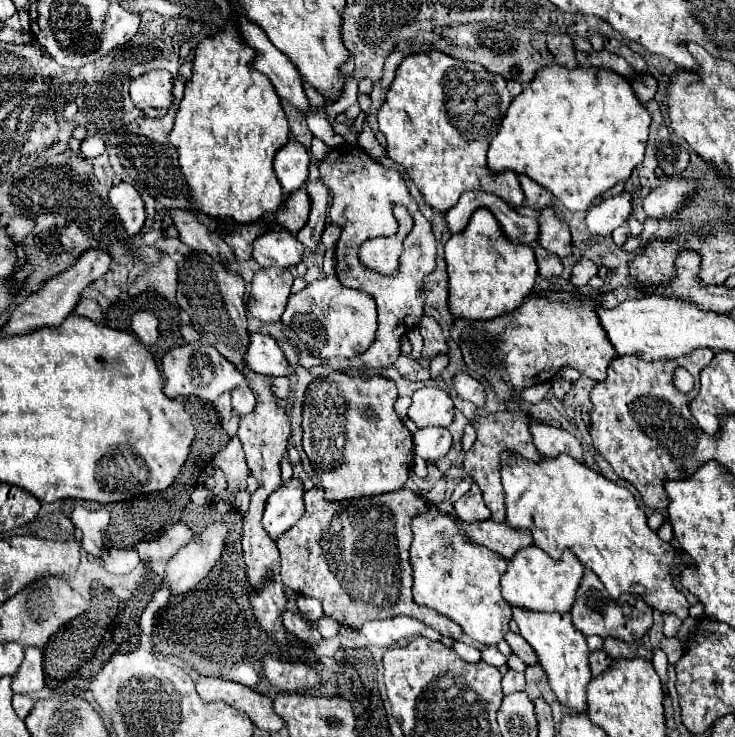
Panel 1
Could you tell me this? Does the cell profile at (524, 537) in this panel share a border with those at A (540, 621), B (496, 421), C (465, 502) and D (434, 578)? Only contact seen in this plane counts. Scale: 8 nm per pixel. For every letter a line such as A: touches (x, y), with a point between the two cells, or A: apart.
A: apart
B: touches (496, 521)
C: touches (475, 521)
D: touches (480, 543)

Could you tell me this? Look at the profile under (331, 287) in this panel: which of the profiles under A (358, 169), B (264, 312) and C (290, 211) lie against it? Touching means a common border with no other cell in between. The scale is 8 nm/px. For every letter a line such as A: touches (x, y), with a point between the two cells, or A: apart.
A: touches (376, 318)
B: touches (285, 308)
C: apart

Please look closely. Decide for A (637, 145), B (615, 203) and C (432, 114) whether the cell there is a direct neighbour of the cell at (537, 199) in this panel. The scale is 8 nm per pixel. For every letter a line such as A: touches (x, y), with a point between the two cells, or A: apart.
A: touches (539, 185)
B: apart
C: touches (521, 189)

